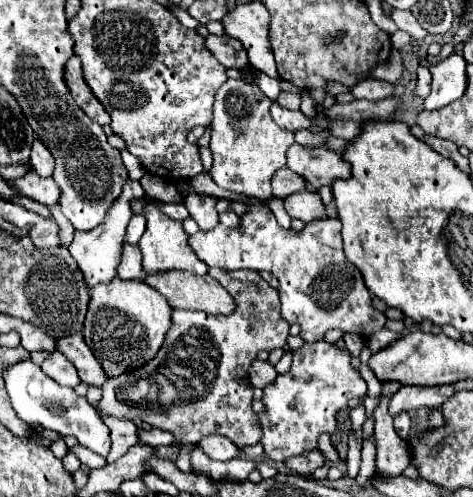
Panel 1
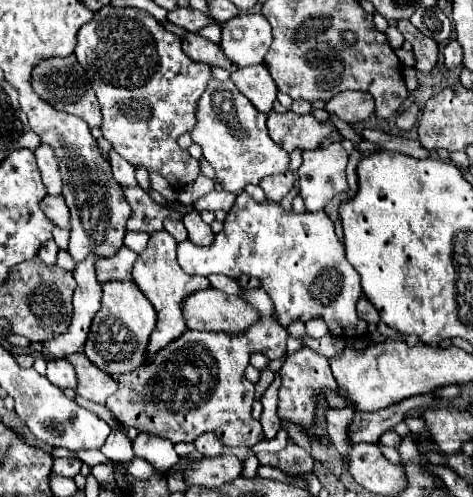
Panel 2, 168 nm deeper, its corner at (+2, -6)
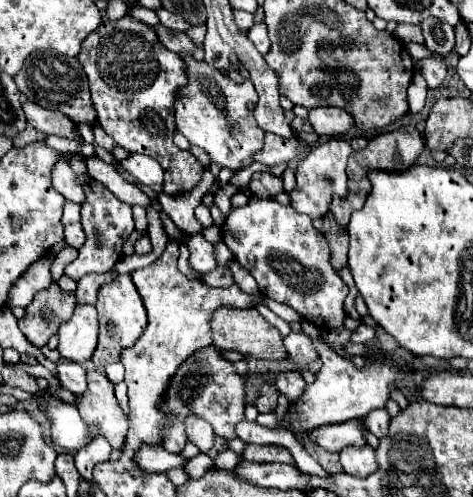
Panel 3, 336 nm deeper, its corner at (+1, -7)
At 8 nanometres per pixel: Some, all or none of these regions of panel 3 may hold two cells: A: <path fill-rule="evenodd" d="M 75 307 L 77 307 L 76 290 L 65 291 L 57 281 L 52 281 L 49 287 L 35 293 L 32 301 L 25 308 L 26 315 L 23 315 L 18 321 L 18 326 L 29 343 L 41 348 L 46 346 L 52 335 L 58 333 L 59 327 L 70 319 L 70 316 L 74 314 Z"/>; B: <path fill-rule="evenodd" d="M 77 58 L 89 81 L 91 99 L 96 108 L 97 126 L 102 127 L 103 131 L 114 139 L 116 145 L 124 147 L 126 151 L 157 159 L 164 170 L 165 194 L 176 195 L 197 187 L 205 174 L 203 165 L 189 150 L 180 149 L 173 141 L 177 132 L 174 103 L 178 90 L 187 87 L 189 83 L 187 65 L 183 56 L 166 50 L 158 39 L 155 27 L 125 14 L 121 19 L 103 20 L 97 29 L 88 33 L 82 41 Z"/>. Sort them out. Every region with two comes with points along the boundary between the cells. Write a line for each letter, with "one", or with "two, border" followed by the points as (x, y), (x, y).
A: one
B: one

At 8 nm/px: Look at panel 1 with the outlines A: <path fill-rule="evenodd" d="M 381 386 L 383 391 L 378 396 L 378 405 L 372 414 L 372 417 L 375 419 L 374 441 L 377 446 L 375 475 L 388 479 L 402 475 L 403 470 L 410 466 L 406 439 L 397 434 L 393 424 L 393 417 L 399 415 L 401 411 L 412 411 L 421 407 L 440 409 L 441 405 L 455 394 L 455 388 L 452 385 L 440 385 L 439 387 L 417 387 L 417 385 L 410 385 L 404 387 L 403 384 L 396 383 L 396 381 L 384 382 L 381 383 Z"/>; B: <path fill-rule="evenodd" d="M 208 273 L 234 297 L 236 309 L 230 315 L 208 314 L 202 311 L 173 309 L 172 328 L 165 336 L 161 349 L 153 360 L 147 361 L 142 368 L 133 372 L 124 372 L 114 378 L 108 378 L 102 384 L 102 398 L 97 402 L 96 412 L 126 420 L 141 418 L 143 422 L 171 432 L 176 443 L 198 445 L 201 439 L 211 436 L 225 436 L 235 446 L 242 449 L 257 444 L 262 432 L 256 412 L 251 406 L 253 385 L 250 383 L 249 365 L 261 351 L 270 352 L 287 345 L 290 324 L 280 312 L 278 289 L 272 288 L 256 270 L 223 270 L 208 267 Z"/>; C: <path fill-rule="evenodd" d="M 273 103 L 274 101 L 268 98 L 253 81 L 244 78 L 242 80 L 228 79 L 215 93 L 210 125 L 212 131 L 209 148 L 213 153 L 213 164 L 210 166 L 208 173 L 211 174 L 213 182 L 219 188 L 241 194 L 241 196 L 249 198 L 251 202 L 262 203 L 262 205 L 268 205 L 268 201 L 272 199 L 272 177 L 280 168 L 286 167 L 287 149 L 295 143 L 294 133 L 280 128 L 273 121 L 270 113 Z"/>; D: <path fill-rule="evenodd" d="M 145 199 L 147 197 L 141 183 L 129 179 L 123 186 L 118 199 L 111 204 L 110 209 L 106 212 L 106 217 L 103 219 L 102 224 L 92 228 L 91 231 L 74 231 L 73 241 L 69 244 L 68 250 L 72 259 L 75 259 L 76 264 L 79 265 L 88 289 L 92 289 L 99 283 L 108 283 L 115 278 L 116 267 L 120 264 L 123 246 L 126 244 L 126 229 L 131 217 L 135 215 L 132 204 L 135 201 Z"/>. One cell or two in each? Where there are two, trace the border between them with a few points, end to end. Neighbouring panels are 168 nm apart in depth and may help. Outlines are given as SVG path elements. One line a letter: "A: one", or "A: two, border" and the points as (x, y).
A: two, border (403, 386), (387, 403), (388, 413), (392, 417)
B: one
C: one
D: one

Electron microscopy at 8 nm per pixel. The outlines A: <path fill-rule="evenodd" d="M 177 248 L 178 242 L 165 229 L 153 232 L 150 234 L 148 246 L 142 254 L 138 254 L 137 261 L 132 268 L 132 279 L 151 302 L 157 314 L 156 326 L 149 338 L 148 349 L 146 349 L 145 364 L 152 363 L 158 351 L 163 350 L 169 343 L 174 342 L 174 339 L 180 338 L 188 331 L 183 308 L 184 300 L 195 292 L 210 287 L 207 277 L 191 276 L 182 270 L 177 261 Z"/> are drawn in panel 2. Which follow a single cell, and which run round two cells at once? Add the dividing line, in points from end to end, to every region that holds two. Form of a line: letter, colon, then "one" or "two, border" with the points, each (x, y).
A: one

